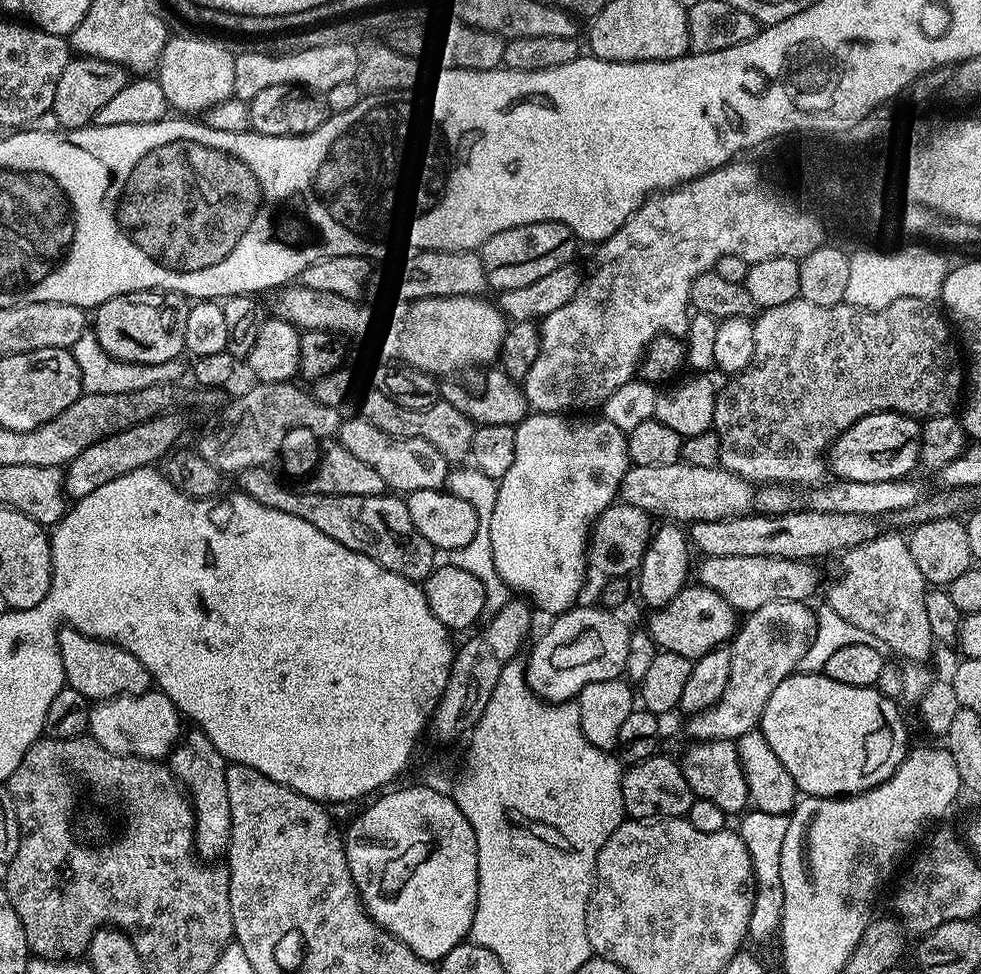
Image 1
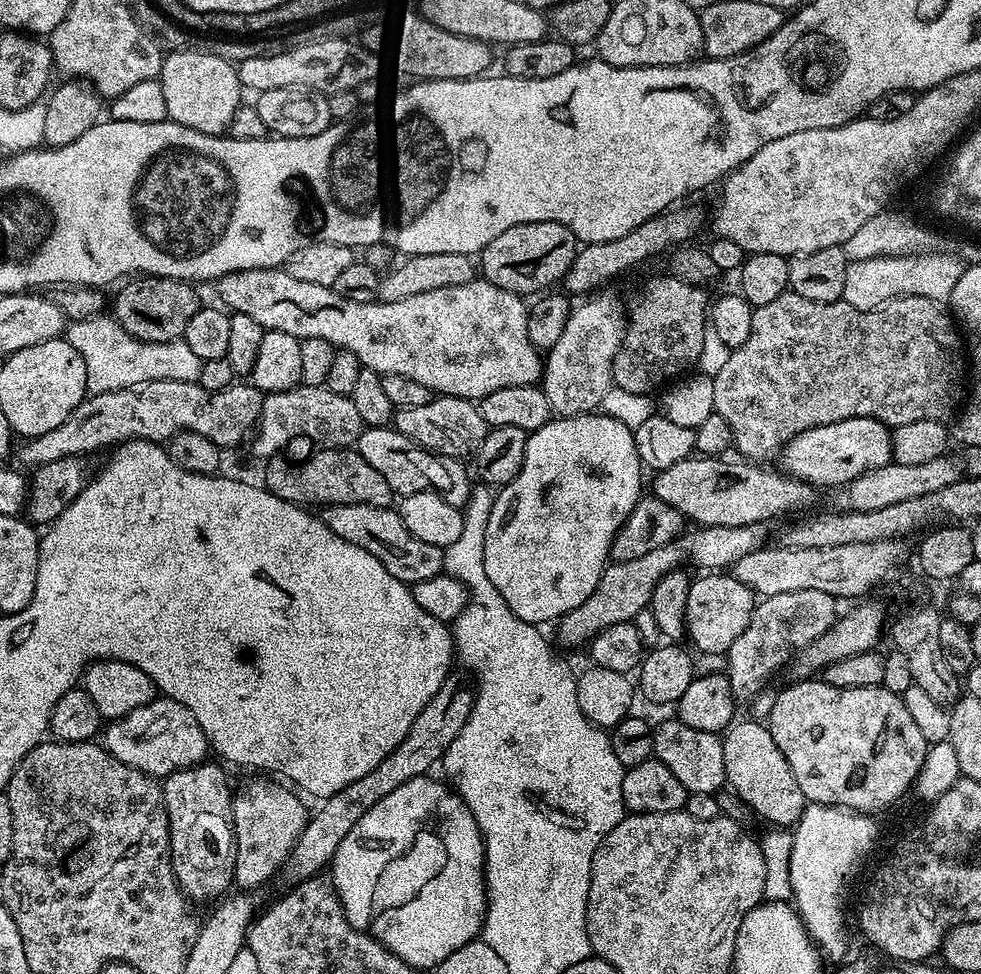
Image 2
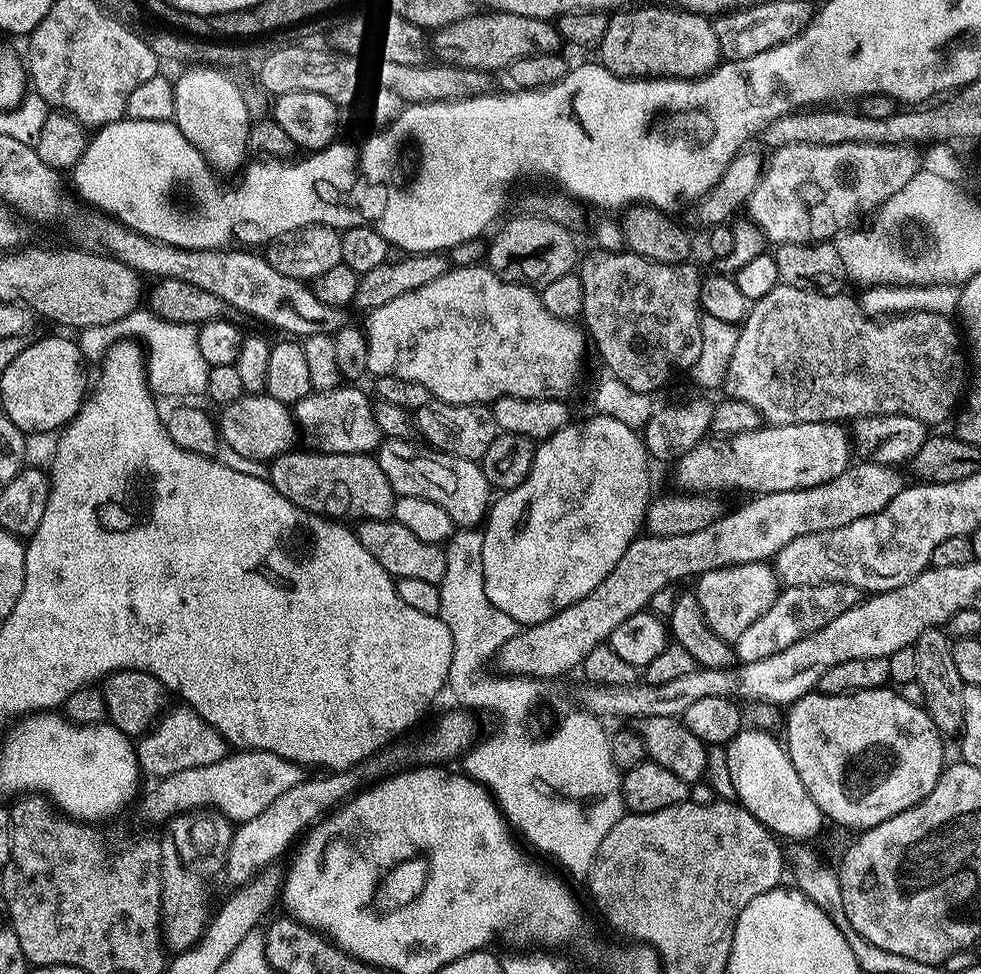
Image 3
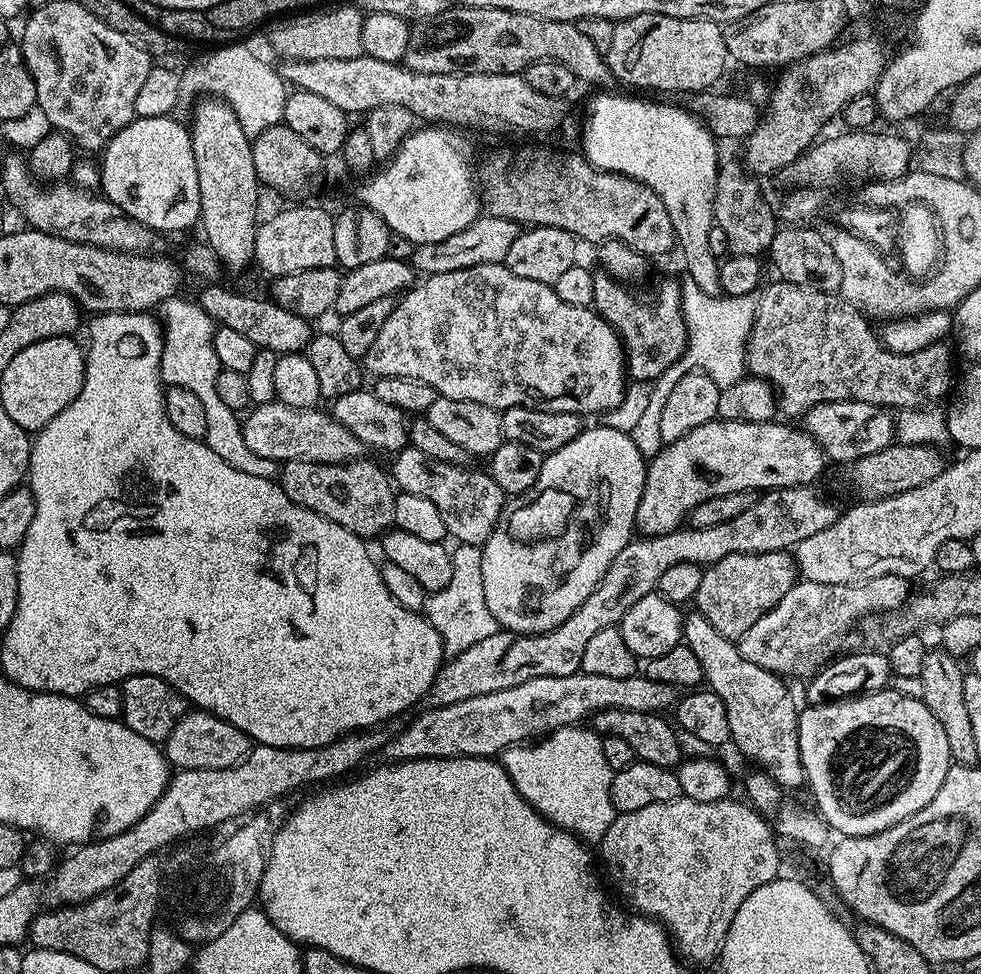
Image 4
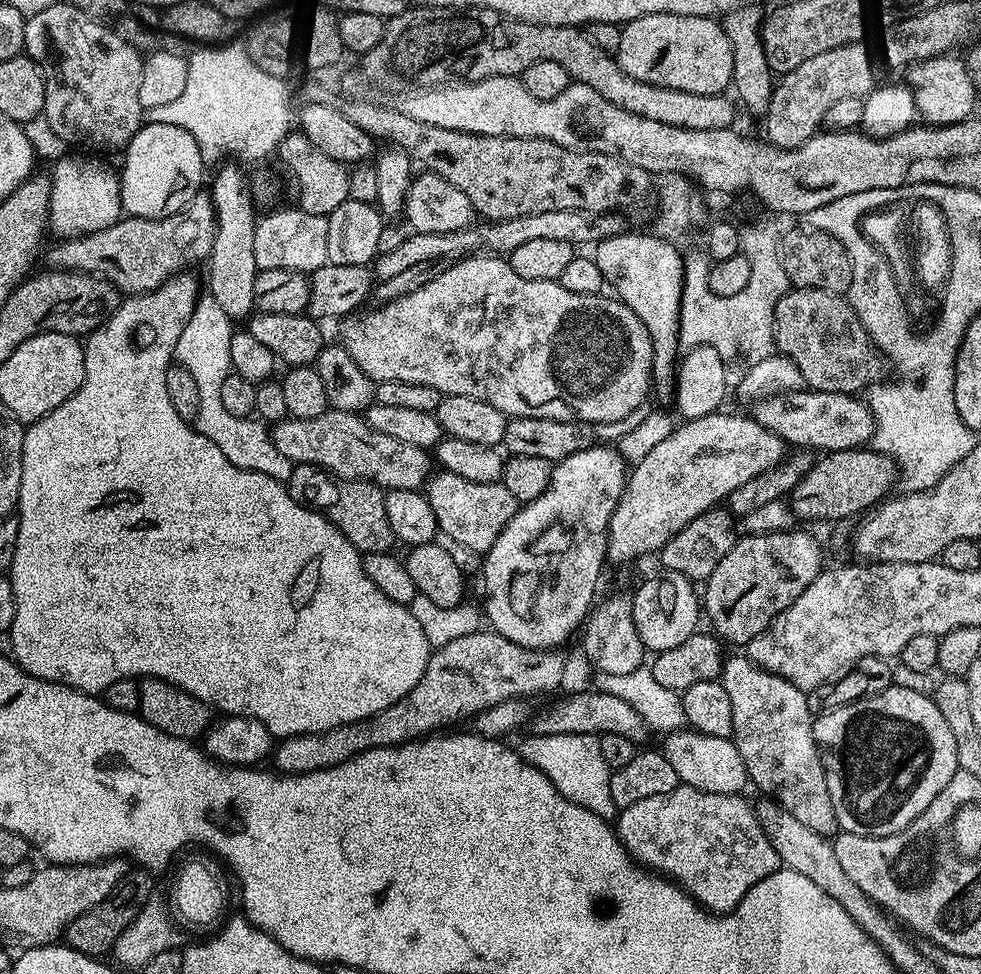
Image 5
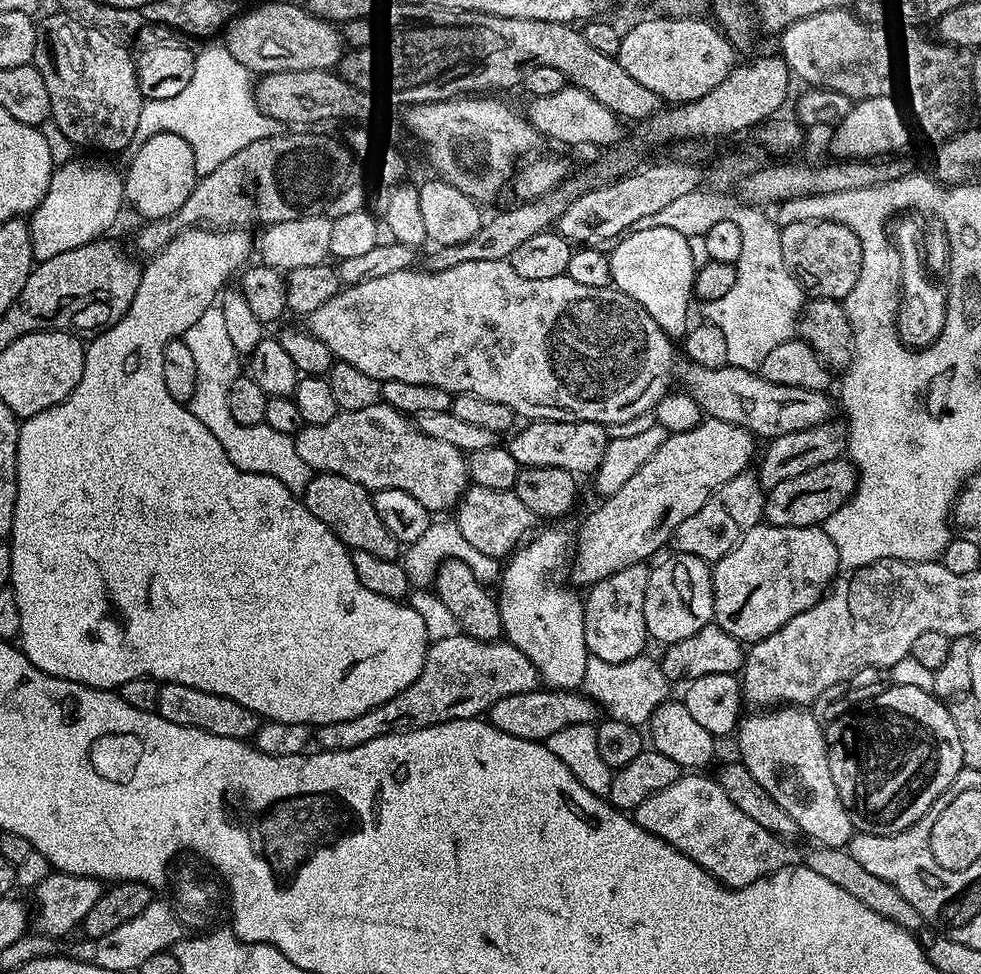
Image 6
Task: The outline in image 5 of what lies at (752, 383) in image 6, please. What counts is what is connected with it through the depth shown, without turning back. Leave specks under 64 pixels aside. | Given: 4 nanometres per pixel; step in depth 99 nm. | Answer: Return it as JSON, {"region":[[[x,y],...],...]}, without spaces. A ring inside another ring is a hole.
{"region":[[[780,392],[755,401],[754,418],[766,430],[778,434],[785,445],[796,450],[815,450],[820,454],[865,447],[871,441],[876,423],[863,399],[847,392]]]}

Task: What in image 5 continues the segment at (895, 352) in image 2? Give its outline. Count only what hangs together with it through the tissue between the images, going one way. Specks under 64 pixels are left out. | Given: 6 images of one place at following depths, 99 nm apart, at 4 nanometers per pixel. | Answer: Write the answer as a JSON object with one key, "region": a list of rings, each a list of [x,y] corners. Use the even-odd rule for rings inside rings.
{"region":[[[792,288],[774,310],[772,343],[781,356],[788,356],[802,372],[805,385],[814,392],[847,392],[860,394],[877,383],[886,369],[856,311],[843,295]]]}

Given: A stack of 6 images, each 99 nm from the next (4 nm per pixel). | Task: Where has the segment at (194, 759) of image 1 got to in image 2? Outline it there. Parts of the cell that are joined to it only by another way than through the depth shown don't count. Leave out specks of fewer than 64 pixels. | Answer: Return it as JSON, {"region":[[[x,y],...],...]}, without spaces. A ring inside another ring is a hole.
{"region":[[[212,763],[195,764],[171,772],[162,780],[170,829],[172,869],[180,889],[192,902],[215,901],[223,897],[236,879],[236,834],[232,826],[234,788],[228,785],[225,765]]]}

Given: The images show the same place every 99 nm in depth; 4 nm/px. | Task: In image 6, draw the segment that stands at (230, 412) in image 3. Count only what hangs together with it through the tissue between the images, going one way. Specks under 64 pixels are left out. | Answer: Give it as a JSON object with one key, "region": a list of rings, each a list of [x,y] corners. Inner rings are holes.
{"region":[[[383,402],[366,406],[366,410],[337,411],[336,417],[325,424],[305,424],[294,439],[299,457],[313,473],[333,472],[342,478],[350,478],[350,482],[358,482],[364,490],[406,490],[406,494],[422,502],[422,506],[433,514],[444,512],[447,508],[448,511],[455,509],[470,486],[465,453],[459,452],[450,442],[440,442],[438,438],[422,434],[403,412]]]}

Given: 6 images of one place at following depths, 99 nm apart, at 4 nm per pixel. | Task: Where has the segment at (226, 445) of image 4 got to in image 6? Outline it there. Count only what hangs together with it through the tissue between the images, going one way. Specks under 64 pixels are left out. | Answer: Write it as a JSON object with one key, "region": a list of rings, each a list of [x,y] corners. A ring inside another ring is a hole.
{"region":[[[218,306],[207,308],[198,321],[183,333],[182,338],[193,351],[194,362],[197,363],[198,382],[195,388],[195,398],[191,409],[200,422],[219,440],[220,436],[232,436],[232,430],[238,425],[238,432],[242,426],[231,417],[227,405],[227,395],[230,385],[240,375],[238,361],[240,355],[231,343],[227,327],[225,327],[224,314]]]}

